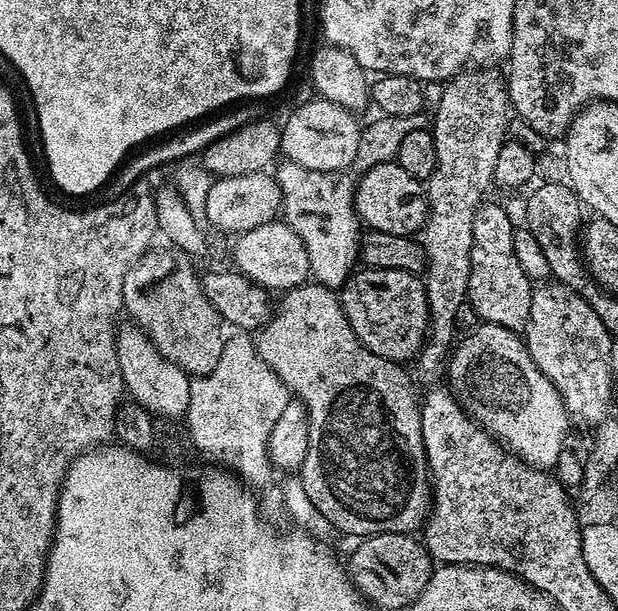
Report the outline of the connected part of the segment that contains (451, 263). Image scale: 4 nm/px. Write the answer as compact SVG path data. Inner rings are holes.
M486 67L483 73L463 71L450 78L441 86L442 98L438 101L438 110L432 114L432 132L436 143L436 167L430 180L425 182L428 212L426 223L420 233L422 248L426 250L426 271L424 284L426 286L426 302L430 312L430 327L426 334L426 344L413 358L413 376L417 384L423 387L434 387L447 374L448 354L455 344L454 332L459 332L457 311L467 304L468 275L470 274L470 256L472 255L472 225L476 219L476 211L484 203L482 197L486 188L491 188L496 167L496 155L500 155L500 147L508 140L506 128L512 118L512 106L507 82L497 73L497 68Z

